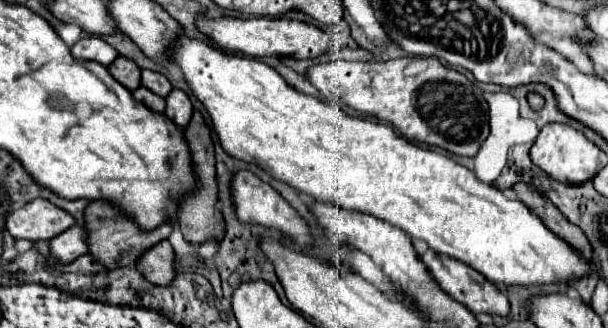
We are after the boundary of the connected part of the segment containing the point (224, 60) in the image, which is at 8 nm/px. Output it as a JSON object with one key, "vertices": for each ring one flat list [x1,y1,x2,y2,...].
{"vertices":[[182,36,174,44,172,60,180,66,192,92,212,116,224,150,234,158,258,164,272,178,286,182,312,200,332,202,344,210,358,210,360,214,374,214,374,218,382,218,408,236,426,242,430,250,468,264,502,288,548,286,560,280,570,282,574,274,586,274,586,262,582,262,566,242,554,238,554,234,526,210,526,204,480,182,472,170,452,158,414,146,386,124,352,118,340,108,296,92,274,68,256,58,228,54,206,42]]}

